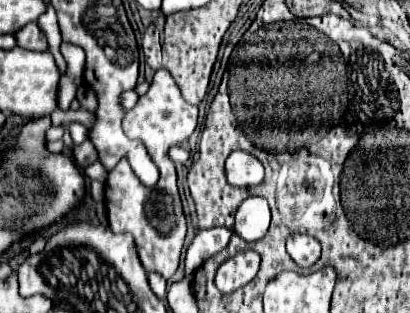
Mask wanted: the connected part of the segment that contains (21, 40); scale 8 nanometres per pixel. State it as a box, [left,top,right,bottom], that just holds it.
[16,23,48,51]

